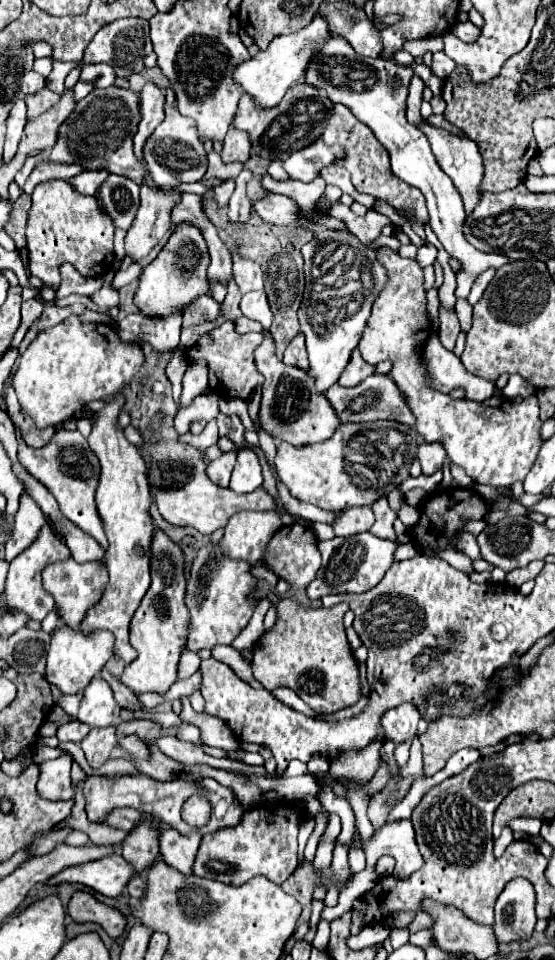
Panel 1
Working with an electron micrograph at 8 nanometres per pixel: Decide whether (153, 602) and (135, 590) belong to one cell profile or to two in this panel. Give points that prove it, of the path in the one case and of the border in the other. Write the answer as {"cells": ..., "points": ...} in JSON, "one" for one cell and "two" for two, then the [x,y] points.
{"cells":"two","points":[[130,634],[132,617],[139,609],[141,600],[143,600],[147,590],[149,590],[149,586],[151,586],[152,555]]}

